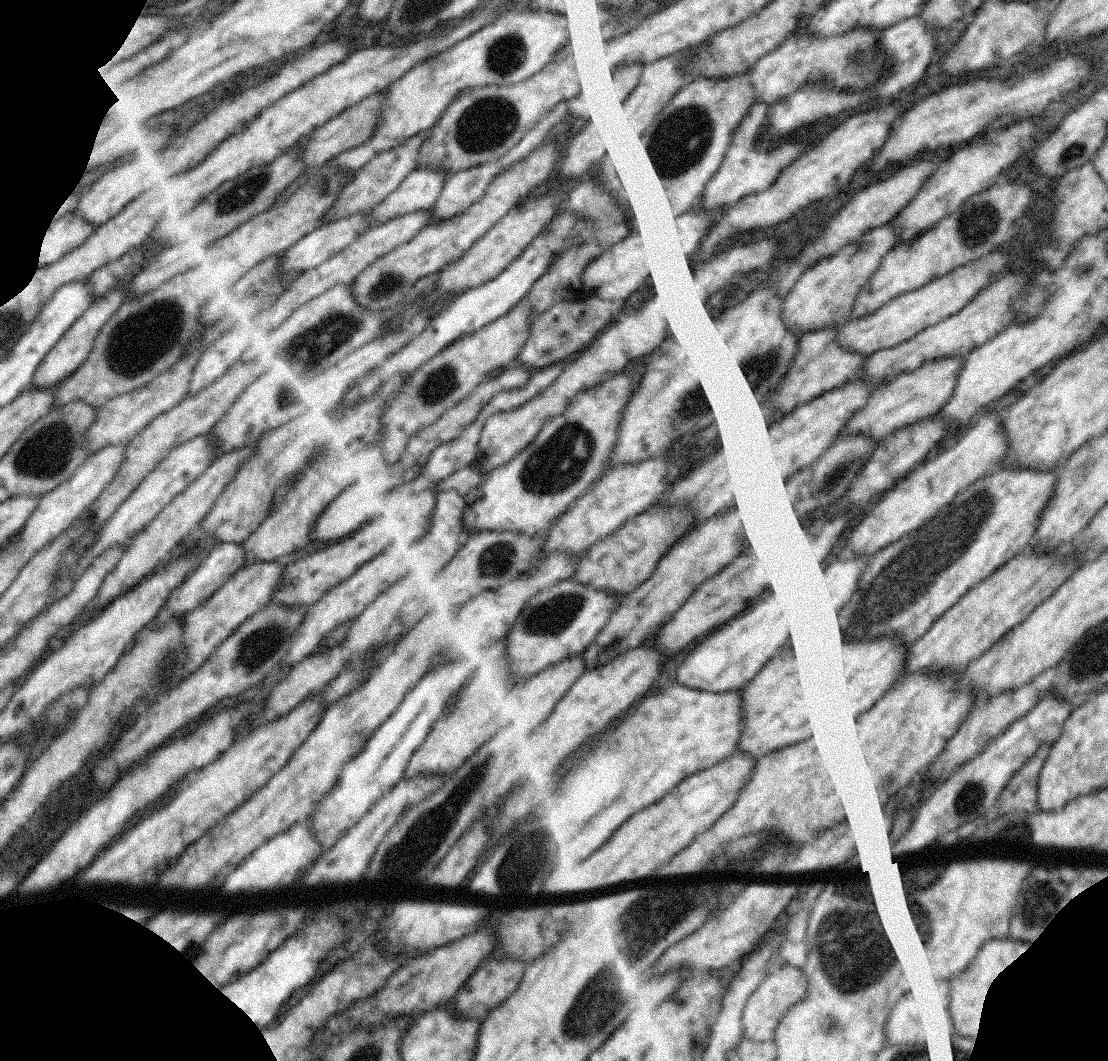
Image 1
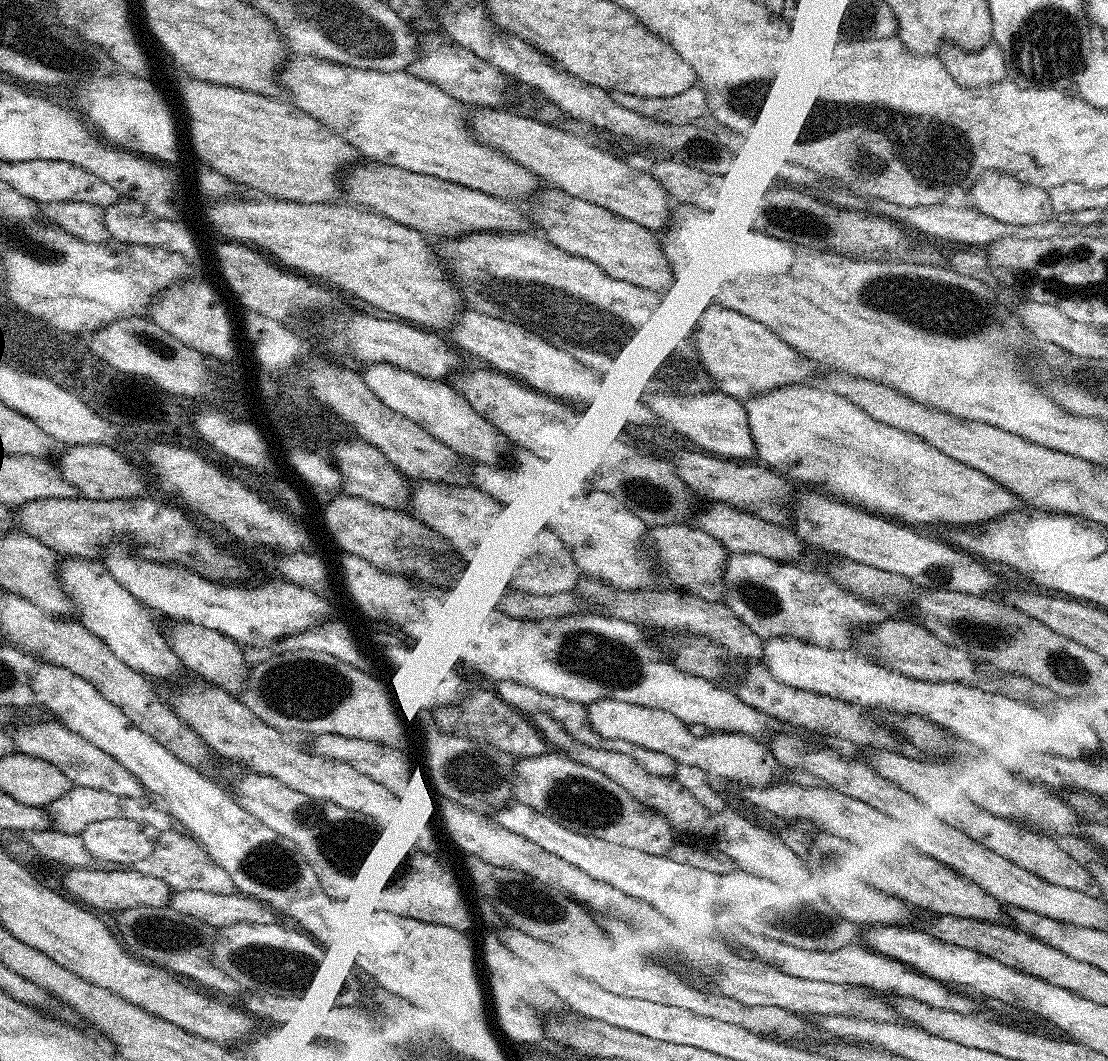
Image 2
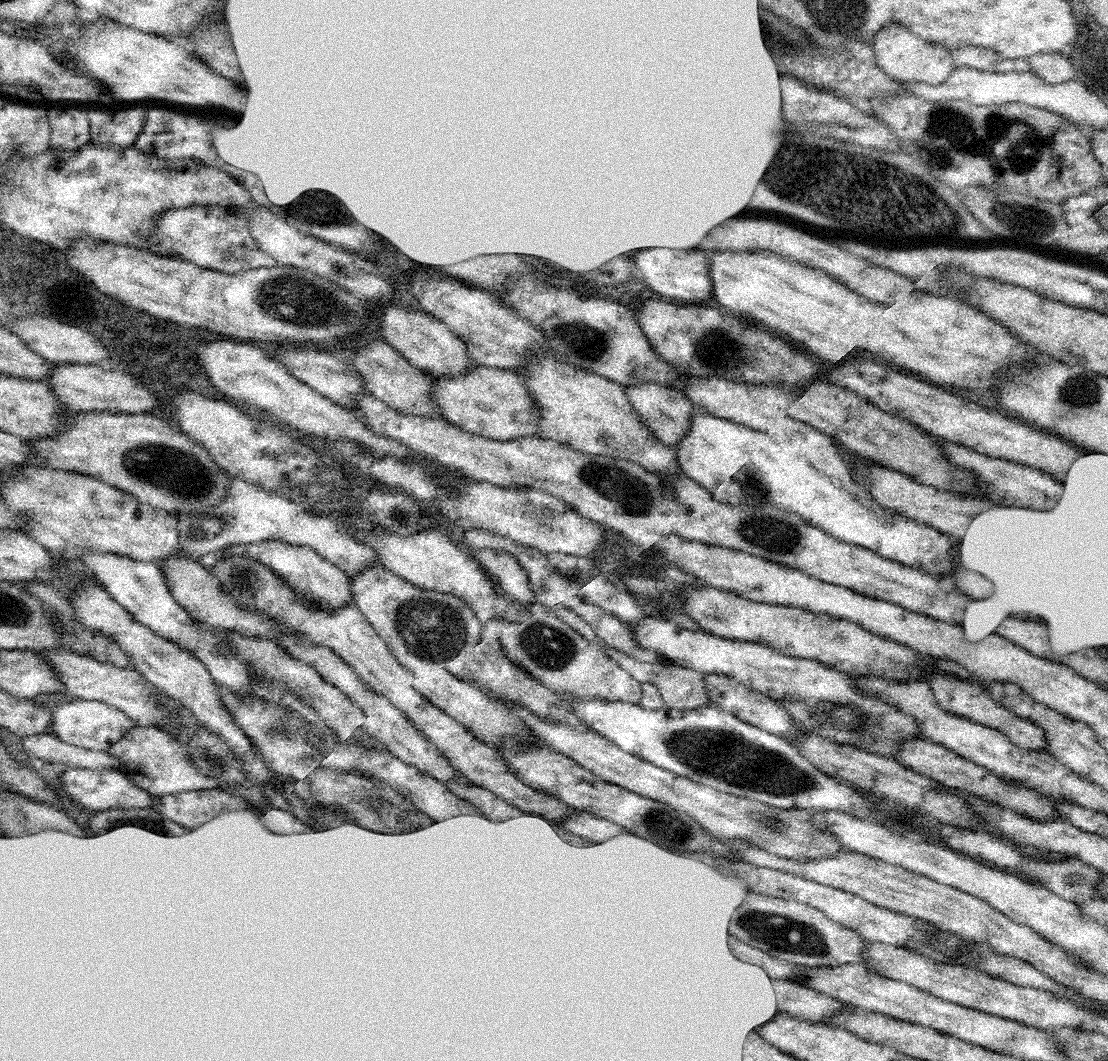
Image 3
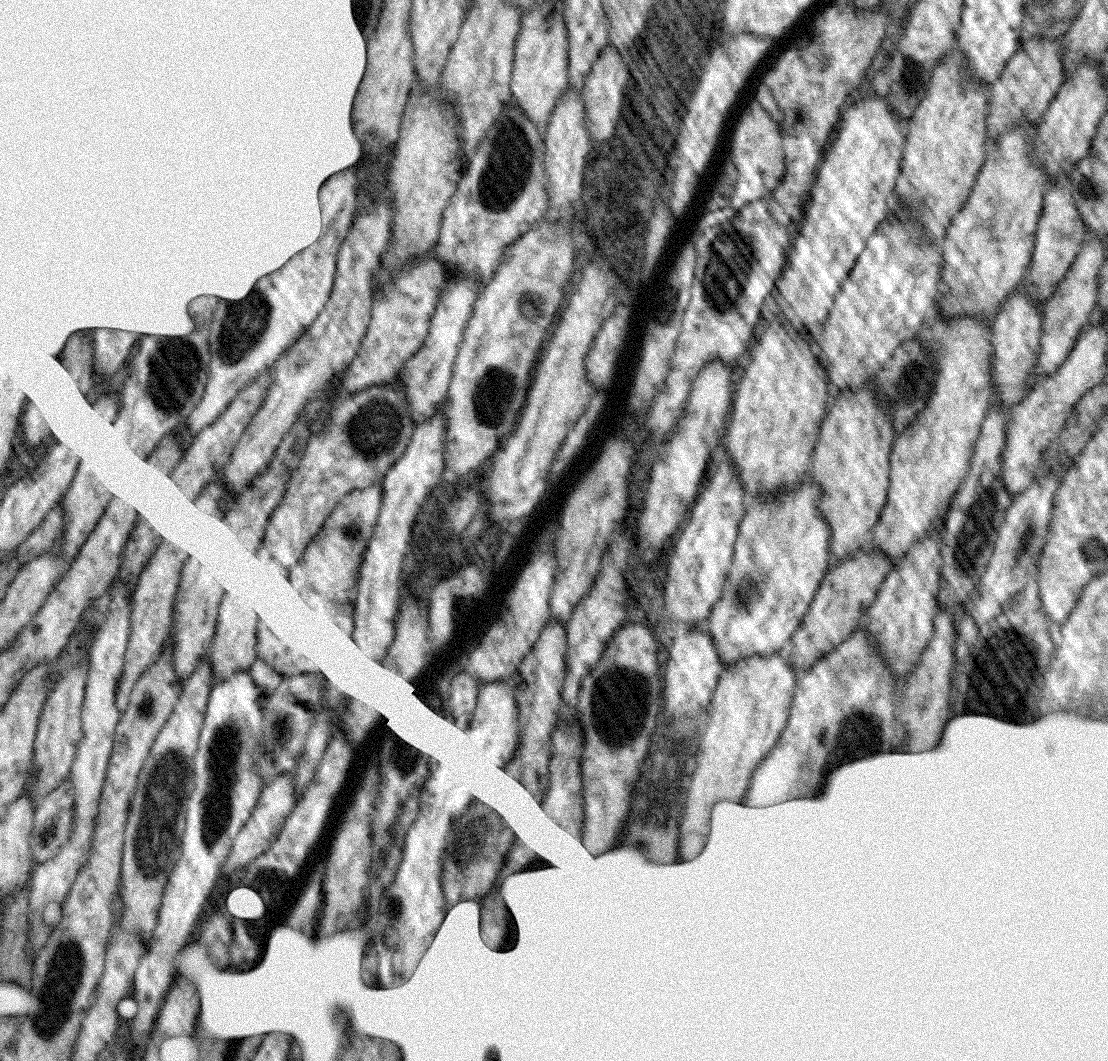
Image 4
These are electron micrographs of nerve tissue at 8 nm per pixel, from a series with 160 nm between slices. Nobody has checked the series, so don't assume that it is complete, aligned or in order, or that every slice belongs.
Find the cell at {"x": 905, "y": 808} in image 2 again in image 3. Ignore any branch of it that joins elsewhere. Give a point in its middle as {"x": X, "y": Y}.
{"x": 957, "y": 697}

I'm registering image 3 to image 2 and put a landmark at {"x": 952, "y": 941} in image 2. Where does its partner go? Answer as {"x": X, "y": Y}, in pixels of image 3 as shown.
{"x": 889, "y": 785}

